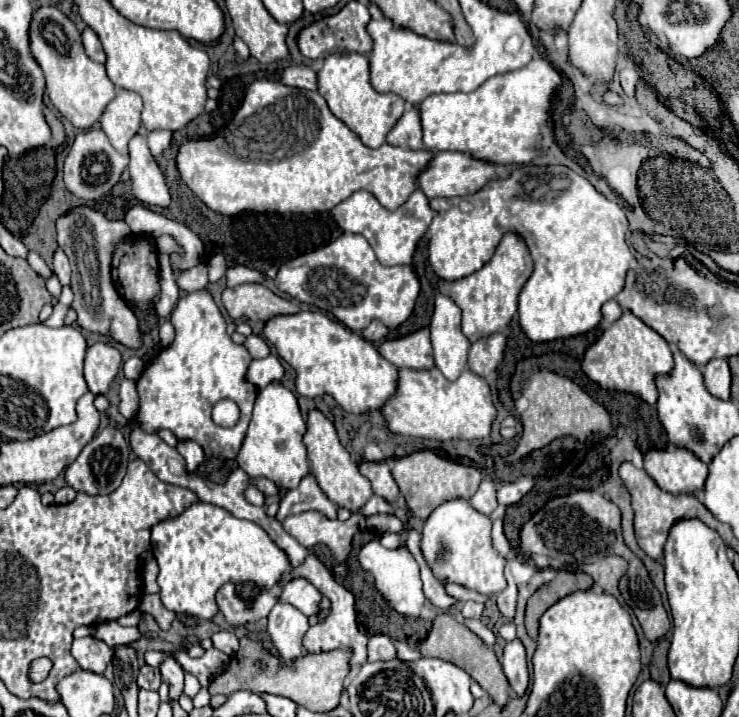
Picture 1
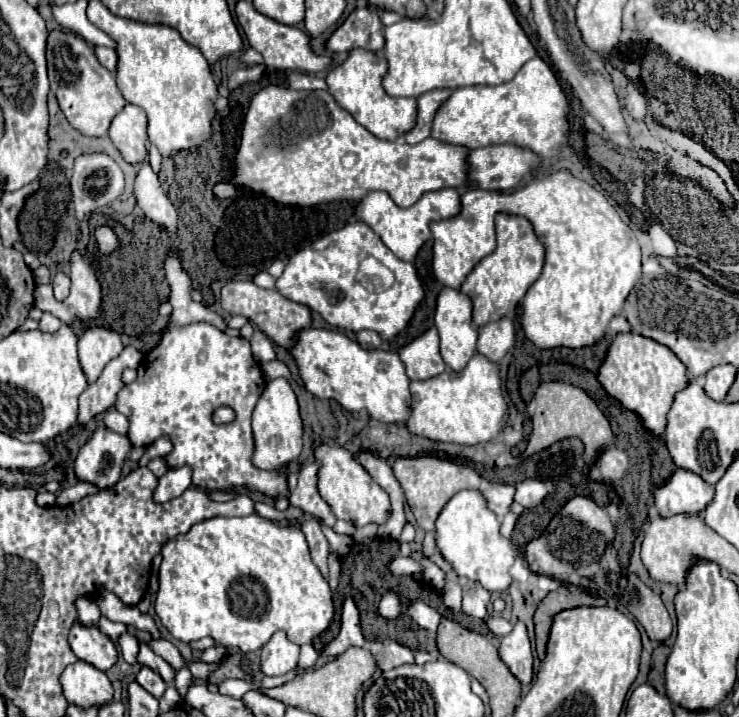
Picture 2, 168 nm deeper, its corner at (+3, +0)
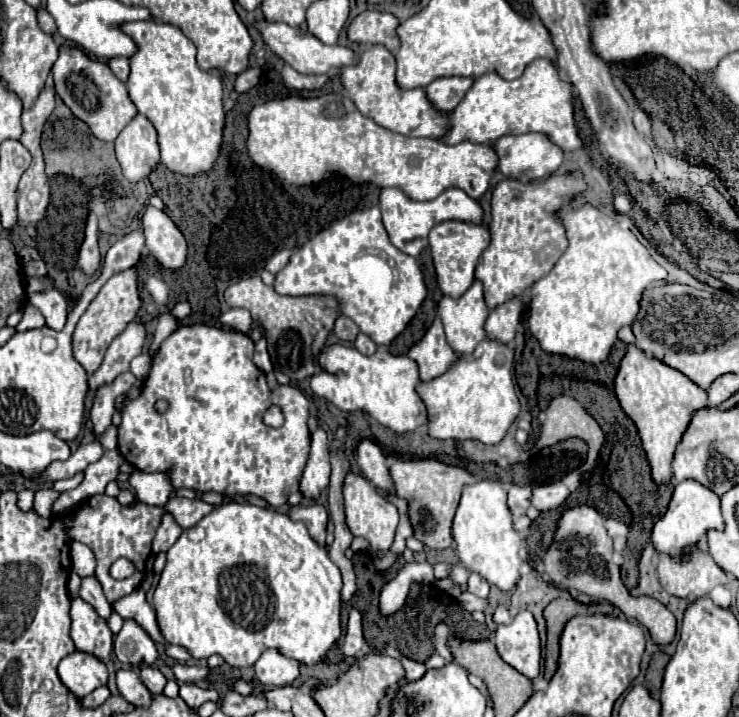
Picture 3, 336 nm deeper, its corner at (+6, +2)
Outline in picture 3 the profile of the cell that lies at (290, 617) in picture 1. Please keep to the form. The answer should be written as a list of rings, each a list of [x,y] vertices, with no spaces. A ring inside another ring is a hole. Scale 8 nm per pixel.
[[[266,650],[260,660],[254,664],[256,678],[266,688],[278,688],[278,686],[290,686],[298,678],[300,664],[292,658],[286,658],[278,654],[276,650]]]

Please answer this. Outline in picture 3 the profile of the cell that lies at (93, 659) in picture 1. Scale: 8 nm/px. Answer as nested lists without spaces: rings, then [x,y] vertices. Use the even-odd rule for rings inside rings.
[[[82,598],[72,600],[70,608],[70,618],[72,618],[72,640],[78,650],[94,654],[100,660],[108,660],[112,652],[112,632],[102,616],[84,602]]]

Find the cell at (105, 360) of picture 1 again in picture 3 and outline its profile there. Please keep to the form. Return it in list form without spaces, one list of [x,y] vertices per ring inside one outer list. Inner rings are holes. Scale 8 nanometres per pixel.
[[[132,266],[124,272],[114,274],[98,292],[98,296],[92,300],[88,310],[82,314],[82,318],[76,324],[74,332],[74,358],[84,366],[88,374],[94,374],[102,360],[104,352],[110,346],[110,342],[128,326],[130,320],[136,318],[136,312],[140,308],[140,296],[138,296],[138,266]]]

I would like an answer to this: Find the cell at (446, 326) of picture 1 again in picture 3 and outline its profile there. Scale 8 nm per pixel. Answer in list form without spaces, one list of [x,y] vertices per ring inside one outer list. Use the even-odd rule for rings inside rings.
[[[474,280],[468,292],[460,298],[444,296],[438,304],[438,314],[442,316],[446,338],[454,352],[458,356],[472,354],[474,348],[486,338],[484,322],[490,314],[482,294],[482,282]]]

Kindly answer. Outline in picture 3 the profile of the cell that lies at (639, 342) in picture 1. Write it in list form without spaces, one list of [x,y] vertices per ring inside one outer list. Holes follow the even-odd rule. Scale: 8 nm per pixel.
[[[630,344],[626,356],[620,362],[618,374],[614,378],[614,390],[620,400],[622,410],[634,420],[642,448],[646,452],[646,460],[652,470],[652,480],[656,484],[672,482],[672,460],[686,426],[696,410],[708,408],[708,396],[702,388],[690,382],[682,372],[658,362],[650,360],[638,346]]]

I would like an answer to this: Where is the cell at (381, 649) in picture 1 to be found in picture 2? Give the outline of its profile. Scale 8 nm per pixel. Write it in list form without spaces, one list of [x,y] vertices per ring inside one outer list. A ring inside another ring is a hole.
[[[387,642],[385,648],[373,656],[379,670],[391,670],[395,666],[413,662],[413,652],[407,646],[401,646],[399,642]]]

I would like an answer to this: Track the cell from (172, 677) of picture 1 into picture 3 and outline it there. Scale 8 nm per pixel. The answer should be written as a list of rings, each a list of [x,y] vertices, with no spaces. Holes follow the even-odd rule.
[[[124,620],[122,630],[114,636],[114,654],[122,664],[130,666],[154,664],[158,658],[154,640],[134,620]]]

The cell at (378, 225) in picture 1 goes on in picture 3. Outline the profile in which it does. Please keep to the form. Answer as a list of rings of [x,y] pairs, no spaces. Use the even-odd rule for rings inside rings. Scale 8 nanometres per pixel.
[[[384,188],[382,194],[380,194],[380,208],[382,208],[384,226],[388,230],[388,236],[390,236],[392,244],[398,250],[402,250],[402,252],[406,252],[410,256],[418,256],[428,246],[428,232],[438,222],[444,222],[444,220],[460,220],[460,222],[482,224],[482,218],[484,218],[484,210],[478,204],[478,200],[470,198],[460,188],[448,188],[438,198],[428,200],[428,202],[410,200],[400,188]]]

